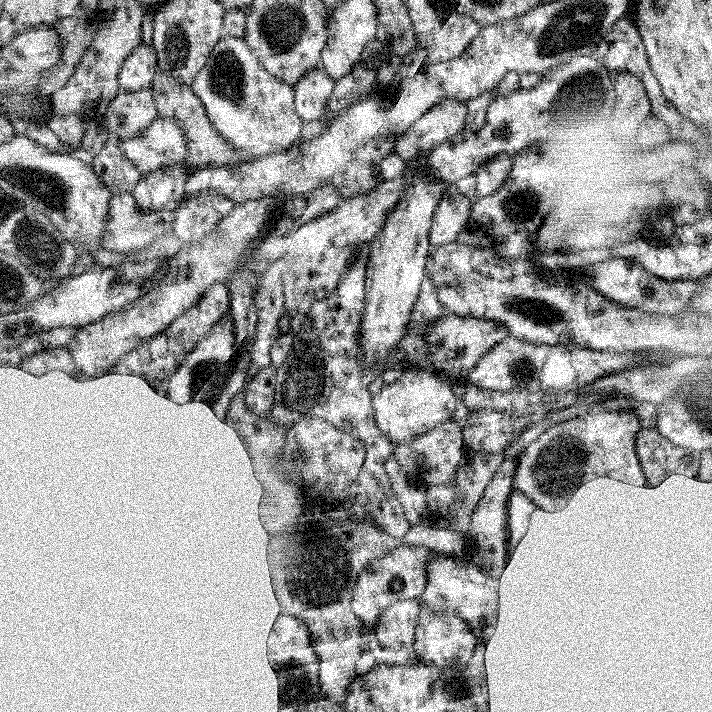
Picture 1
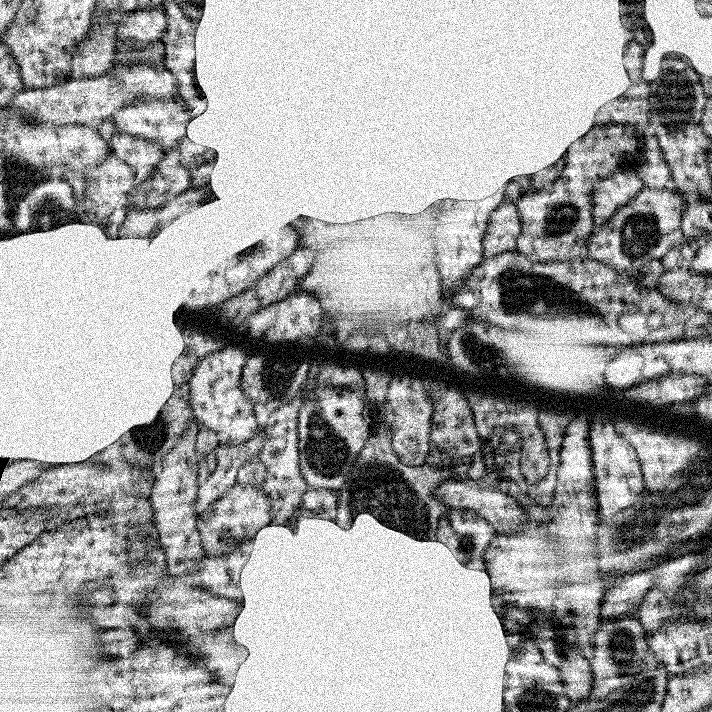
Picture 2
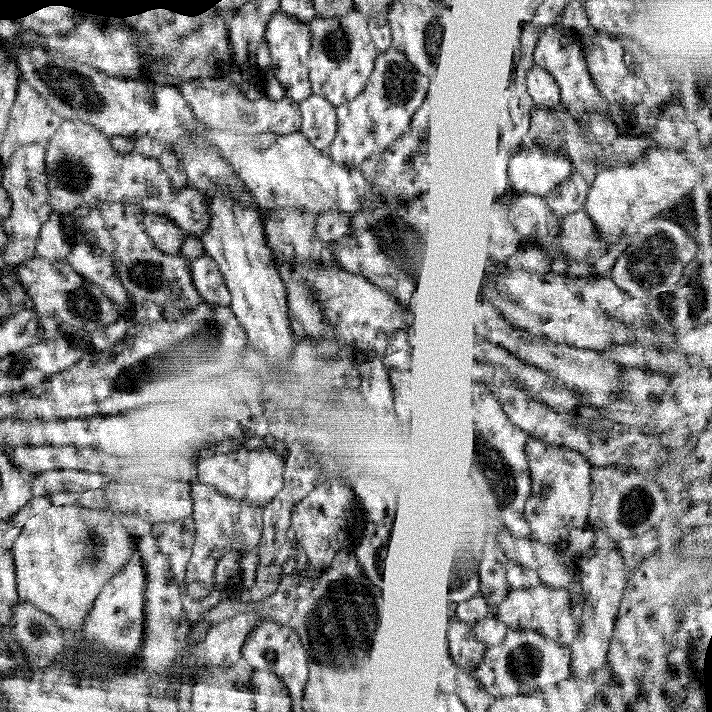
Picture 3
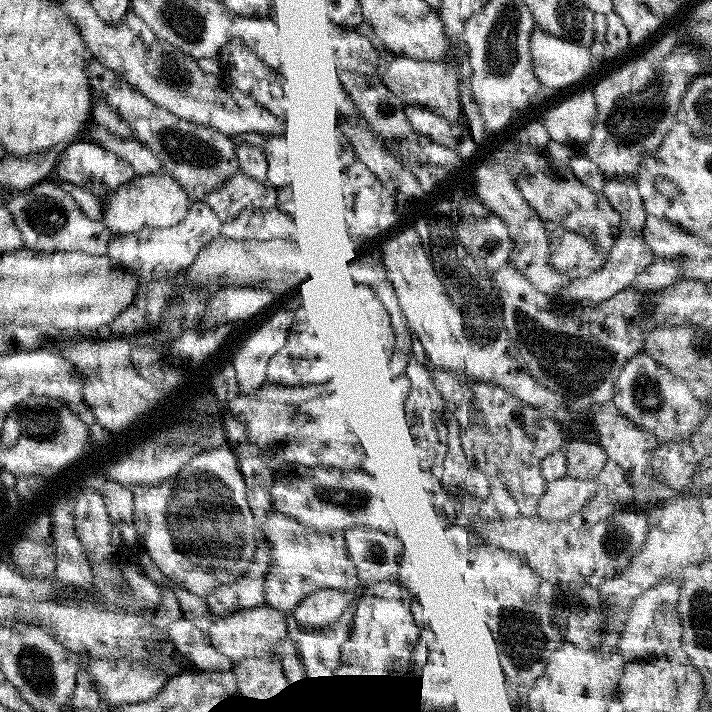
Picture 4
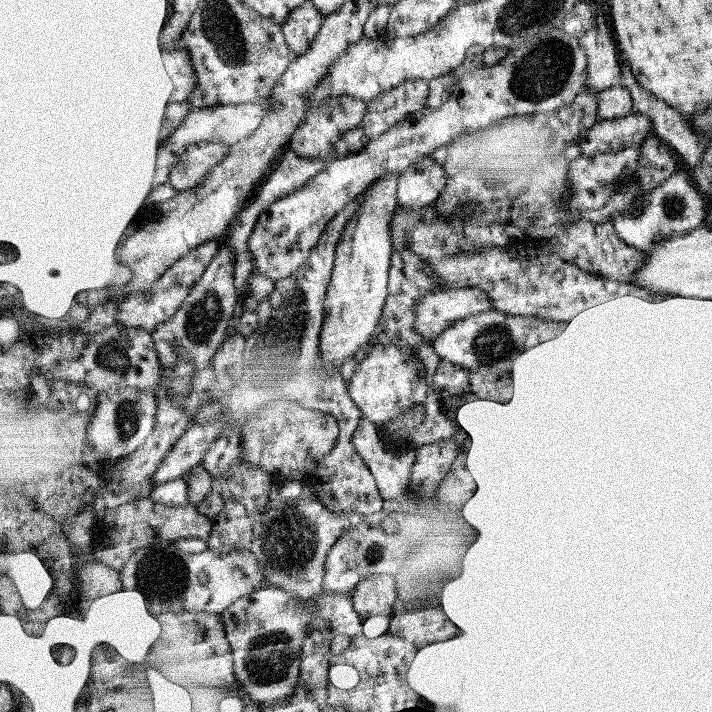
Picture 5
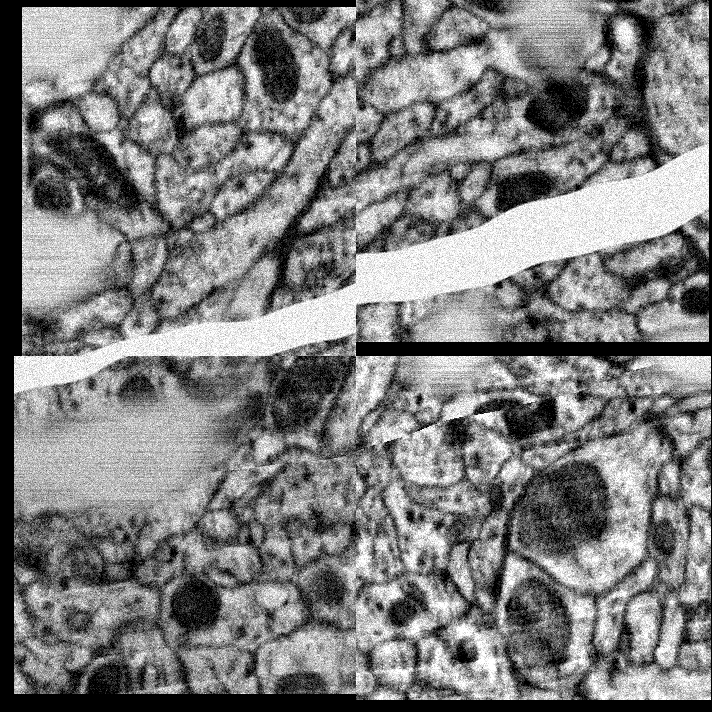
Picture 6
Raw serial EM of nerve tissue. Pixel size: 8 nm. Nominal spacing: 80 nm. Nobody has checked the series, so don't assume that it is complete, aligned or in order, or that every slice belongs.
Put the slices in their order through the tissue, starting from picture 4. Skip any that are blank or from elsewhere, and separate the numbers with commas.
4, 6, 5, 1, 3, 2

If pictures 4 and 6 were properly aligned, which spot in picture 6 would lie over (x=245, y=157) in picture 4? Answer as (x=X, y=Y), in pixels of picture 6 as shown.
(x=480, y=185)

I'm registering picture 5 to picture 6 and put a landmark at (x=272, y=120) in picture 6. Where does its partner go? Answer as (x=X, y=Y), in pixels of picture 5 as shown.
(x=228, y=95)

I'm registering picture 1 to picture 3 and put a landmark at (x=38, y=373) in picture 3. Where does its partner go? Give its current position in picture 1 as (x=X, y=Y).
(x=634, y=299)

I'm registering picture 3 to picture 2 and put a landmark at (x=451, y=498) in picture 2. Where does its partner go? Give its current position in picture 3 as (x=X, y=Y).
(x=283, y=613)

